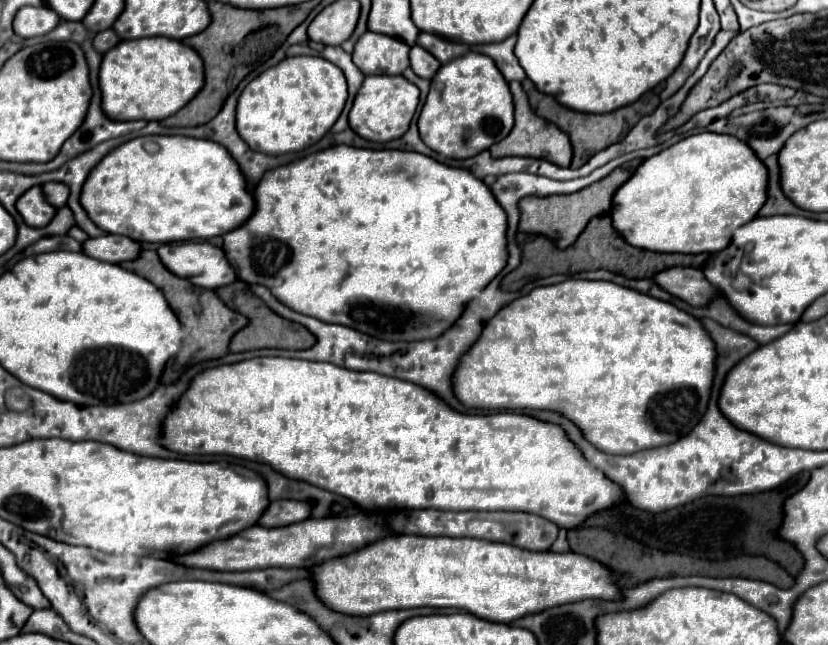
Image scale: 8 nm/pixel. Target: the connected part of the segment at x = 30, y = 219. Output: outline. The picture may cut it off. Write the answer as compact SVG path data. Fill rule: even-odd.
M41 186L25 192L25 196L21 196L21 200L17 200L17 210L23 216L23 220L35 228L47 226L53 220L53 216L57 214L57 208L47 202Z

